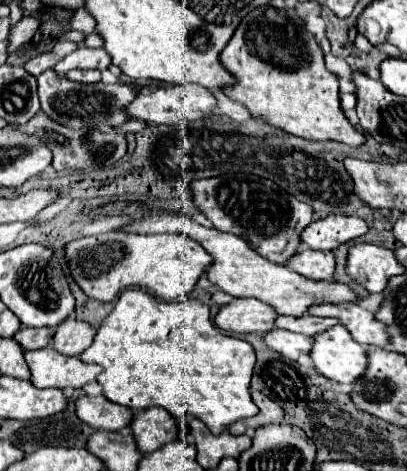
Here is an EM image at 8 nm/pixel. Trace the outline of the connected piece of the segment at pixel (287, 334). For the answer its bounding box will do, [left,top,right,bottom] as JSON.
[262,329,312,359]

